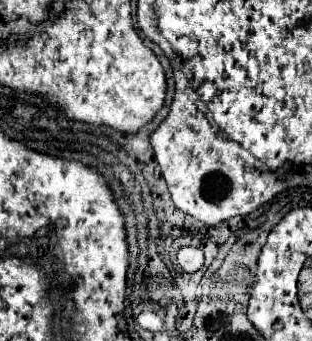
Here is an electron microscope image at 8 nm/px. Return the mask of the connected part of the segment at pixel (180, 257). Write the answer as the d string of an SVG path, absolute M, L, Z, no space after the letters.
M183 246L177 252L177 262L185 272L197 272L203 266L203 252L195 246Z

